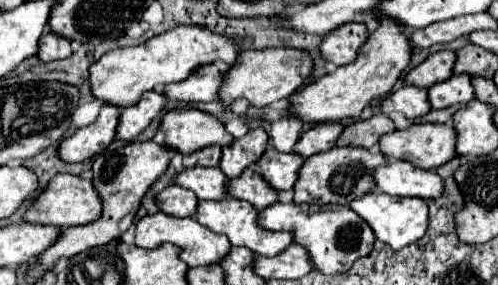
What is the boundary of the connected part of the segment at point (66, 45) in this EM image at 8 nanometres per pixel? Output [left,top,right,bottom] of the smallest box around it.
[36,33,72,63]

